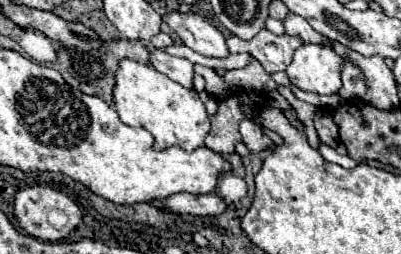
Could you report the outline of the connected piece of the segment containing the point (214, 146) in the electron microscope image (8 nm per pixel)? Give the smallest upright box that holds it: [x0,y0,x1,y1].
[205,96,245,154]

